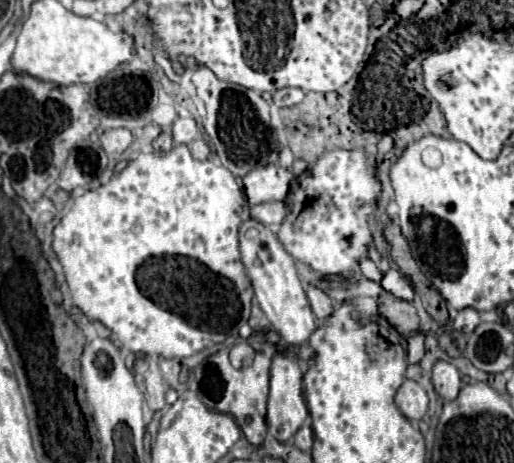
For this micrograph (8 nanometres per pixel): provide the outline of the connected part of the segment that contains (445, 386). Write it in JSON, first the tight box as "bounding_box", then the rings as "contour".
{"bounding_box":[433,362,461,400],"contour":[[[437,362],[433,366],[433,386],[435,386],[435,392],[445,400],[455,400],[455,396],[459,394],[461,390],[461,376],[457,372],[457,368],[449,362]]]}

